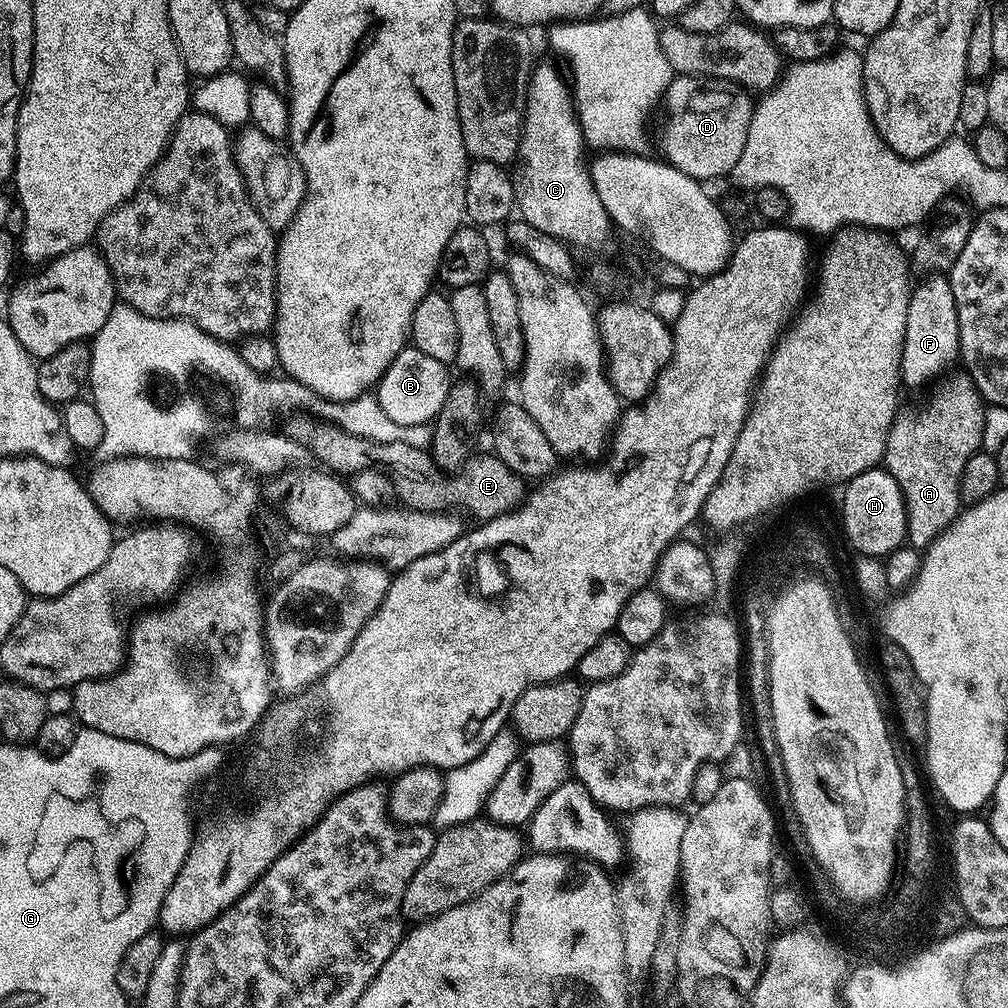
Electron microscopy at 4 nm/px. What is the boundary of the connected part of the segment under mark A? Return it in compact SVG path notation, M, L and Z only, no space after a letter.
M967 374L945 379L936 397L917 416L897 415L888 431L883 467L898 482L908 511L907 543L927 550L962 511L960 479L970 458L984 442L986 403Z

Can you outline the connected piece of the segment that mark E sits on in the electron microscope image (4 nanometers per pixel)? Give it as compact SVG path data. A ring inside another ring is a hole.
M325 433L316 434L310 441L311 447L313 449L321 447L321 458L329 460L340 470L347 469L346 471L352 472L373 466L383 466L390 473L395 491L404 492L403 507L413 512L451 513L455 510L460 514L469 512L474 518L473 521L483 522L493 520L495 516L511 514L526 500L525 477L507 468L495 454L488 454L481 460L474 461L473 459L465 463L462 470L455 474L445 474L433 463L431 455L418 446L410 446L406 442L373 444L367 440L361 440L358 436L347 434L336 436L330 437L328 444L324 444Z

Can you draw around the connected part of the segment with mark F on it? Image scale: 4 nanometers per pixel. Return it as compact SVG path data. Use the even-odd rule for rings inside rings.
M932 274L921 288L916 287L911 291L906 310L906 334L902 346L902 358L900 359L900 378L905 389L920 388L923 384L931 382L935 376L943 377L952 363L957 363L960 356L960 344L958 334L958 310L954 306L954 290L950 290L950 282L947 275Z

